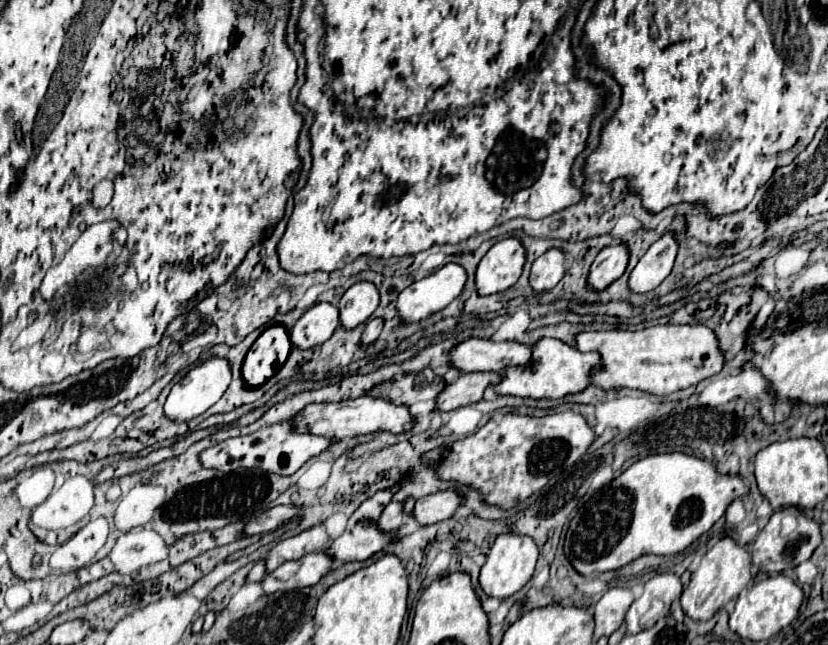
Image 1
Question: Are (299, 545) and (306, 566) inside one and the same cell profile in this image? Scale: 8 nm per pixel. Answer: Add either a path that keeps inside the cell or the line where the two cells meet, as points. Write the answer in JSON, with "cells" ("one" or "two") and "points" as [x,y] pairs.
{"cells":"two","points":[[267,573],[274,571],[277,567],[280,567],[281,563],[289,562],[290,560],[301,559],[301,557],[304,557],[309,553],[324,551]]}

